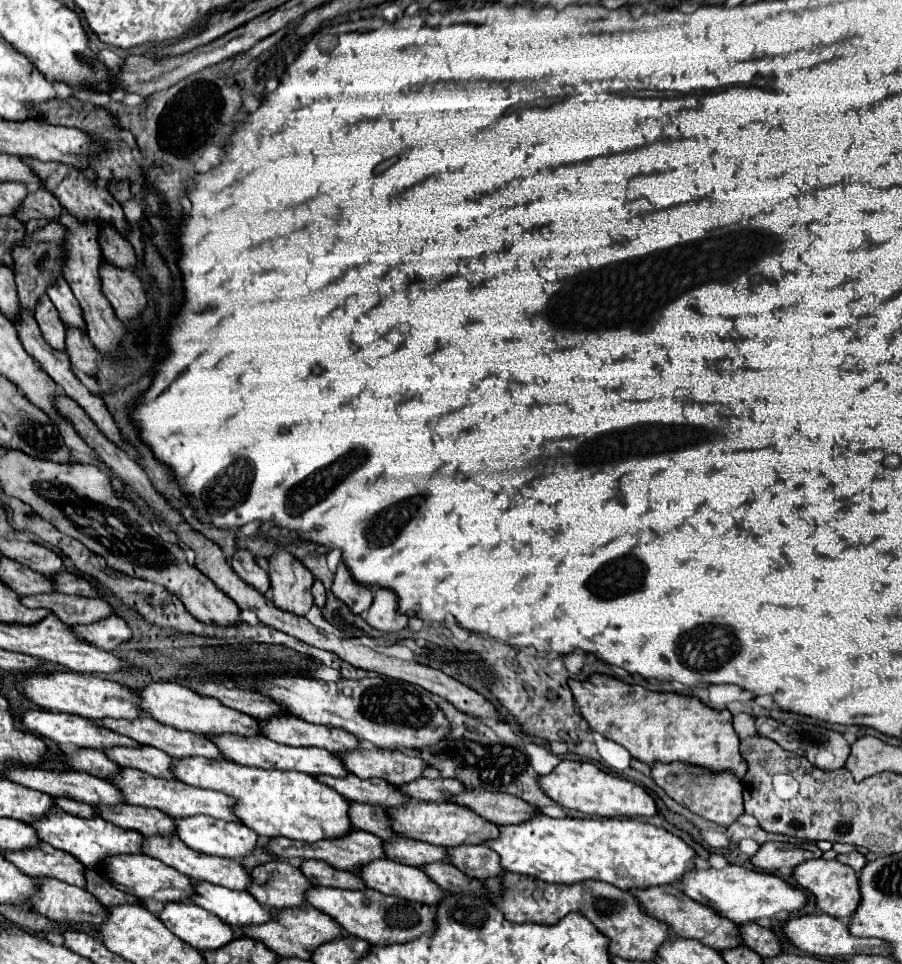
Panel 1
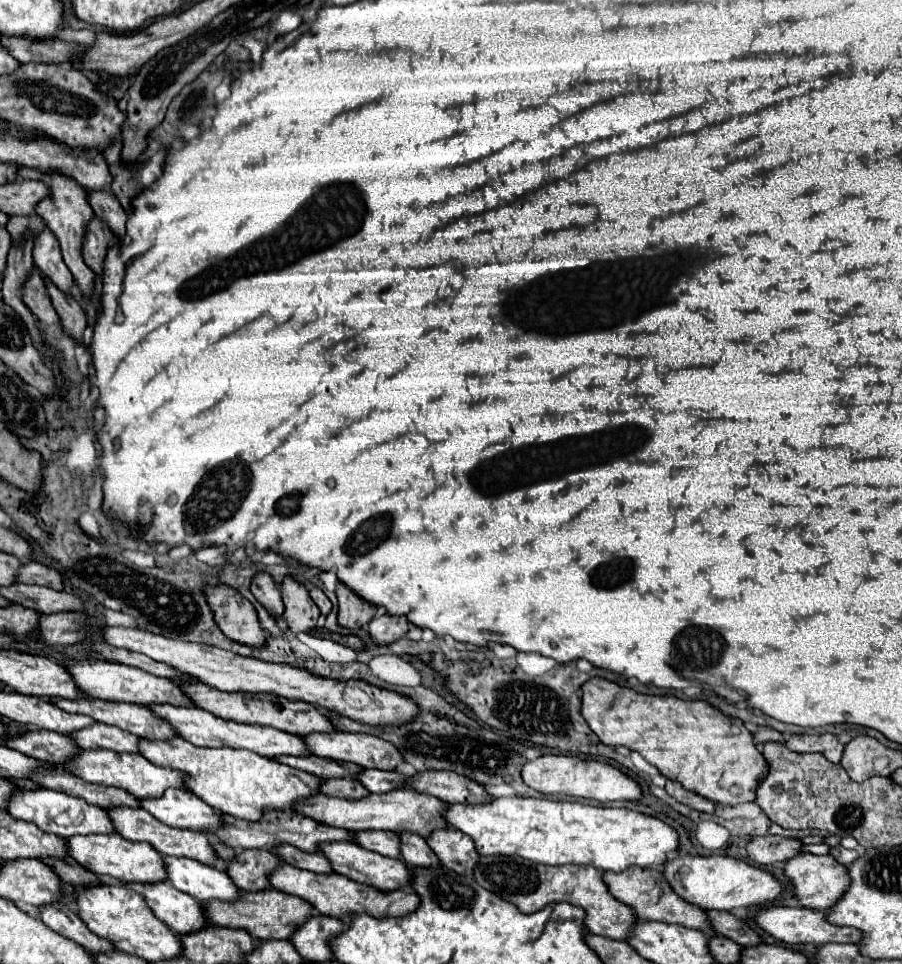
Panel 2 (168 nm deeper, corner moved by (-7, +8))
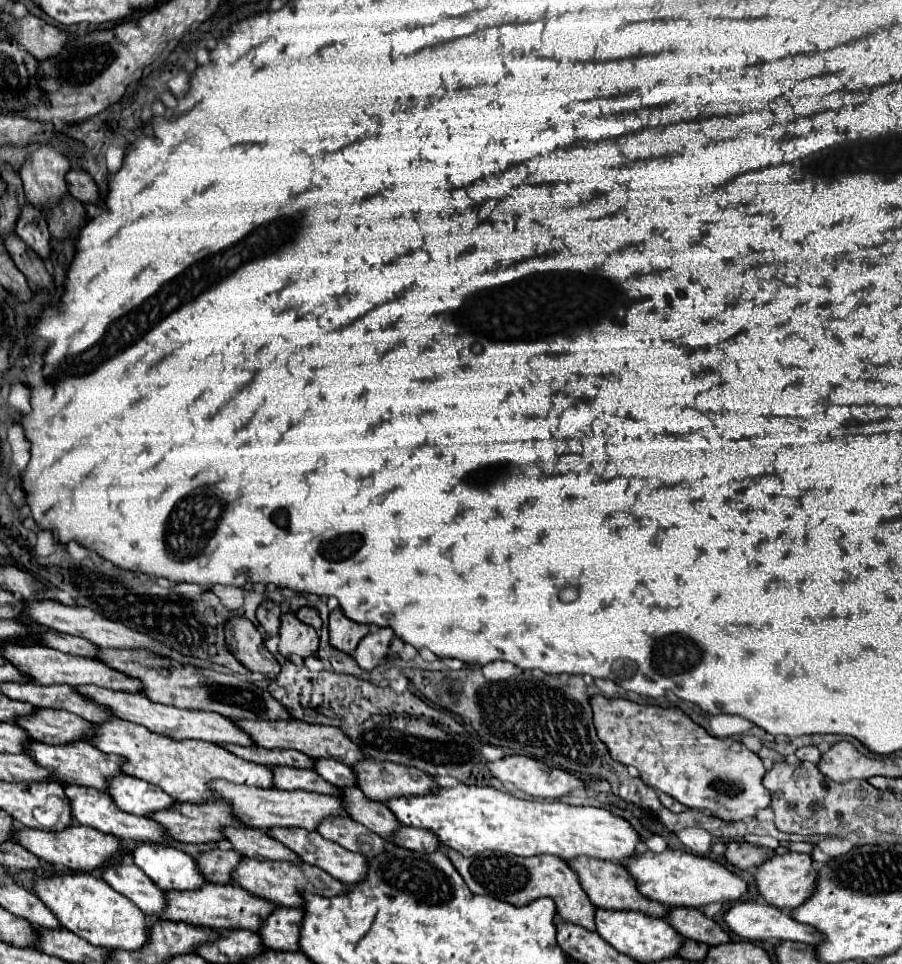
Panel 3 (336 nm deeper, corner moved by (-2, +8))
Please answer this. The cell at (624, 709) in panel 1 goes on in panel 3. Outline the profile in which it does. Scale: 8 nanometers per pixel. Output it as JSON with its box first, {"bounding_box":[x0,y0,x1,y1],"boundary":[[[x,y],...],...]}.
{"bounding_box":[590,696,770,820],"boundary":[[[594,696],[590,700],[594,710],[594,726],[598,738],[608,746],[612,758],[624,766],[640,770],[642,782],[676,798],[680,804],[698,810],[710,810],[720,820],[744,820],[754,818],[758,810],[770,806],[770,794],[762,784],[766,768],[758,754],[750,752],[744,744],[732,738],[712,738],[704,728],[694,724],[680,708],[642,706],[626,698]]]}

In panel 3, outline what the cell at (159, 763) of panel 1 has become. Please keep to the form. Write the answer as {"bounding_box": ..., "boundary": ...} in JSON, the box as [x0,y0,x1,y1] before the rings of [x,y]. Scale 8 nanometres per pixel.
{"bounding_box":[16,708,92,744],"boundary":[[[36,708],[34,714],[26,714],[16,722],[32,740],[46,744],[78,742],[90,732],[92,724],[66,710]]]}

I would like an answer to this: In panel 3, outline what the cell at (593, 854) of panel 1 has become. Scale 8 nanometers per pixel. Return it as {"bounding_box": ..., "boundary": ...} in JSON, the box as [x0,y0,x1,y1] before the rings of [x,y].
{"bounding_box":[386,784,640,862],"boundary":[[[456,784],[432,790],[424,796],[390,798],[386,806],[404,826],[424,828],[436,834],[440,846],[454,848],[464,856],[484,850],[496,850],[516,856],[554,854],[562,860],[574,856],[590,856],[610,862],[624,862],[636,854],[640,836],[620,816],[592,806],[568,806],[562,802],[520,800],[512,794],[490,786]]]}

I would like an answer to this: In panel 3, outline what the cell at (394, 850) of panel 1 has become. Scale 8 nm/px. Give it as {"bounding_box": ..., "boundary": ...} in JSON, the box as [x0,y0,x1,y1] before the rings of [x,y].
{"bounding_box":[318,818,384,856],"boundary":[[[324,818],[318,824],[318,832],[326,838],[332,840],[340,846],[344,846],[350,852],[360,852],[362,856],[372,856],[372,854],[380,854],[384,850],[384,840],[366,830],[366,826],[360,826],[358,822],[354,822],[352,818]]]}

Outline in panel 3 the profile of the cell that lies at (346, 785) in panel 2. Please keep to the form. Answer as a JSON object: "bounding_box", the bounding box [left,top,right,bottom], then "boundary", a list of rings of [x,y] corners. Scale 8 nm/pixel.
{"bounding_box":[272,766,338,794],"boundary":[[[272,766],[274,772],[274,788],[278,790],[306,790],[306,792],[318,792],[318,794],[338,794],[336,786],[330,786],[328,782],[322,782],[314,770],[300,770],[292,766]]]}

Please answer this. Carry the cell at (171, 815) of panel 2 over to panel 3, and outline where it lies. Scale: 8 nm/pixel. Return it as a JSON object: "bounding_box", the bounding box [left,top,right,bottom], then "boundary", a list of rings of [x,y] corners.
{"bounding_box":[108,774,174,816],"boundary":[[[118,774],[110,778],[108,794],[120,810],[136,816],[148,816],[150,812],[164,810],[174,802],[158,786],[126,774]]]}

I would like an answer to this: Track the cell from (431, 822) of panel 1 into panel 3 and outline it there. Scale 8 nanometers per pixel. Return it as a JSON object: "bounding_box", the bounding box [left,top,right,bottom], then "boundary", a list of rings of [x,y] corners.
{"bounding_box":[210,780,346,830],"boundary":[[[214,780],[210,782],[212,792],[228,802],[232,806],[232,814],[250,828],[258,830],[268,830],[274,826],[282,828],[304,828],[304,830],[316,830],[318,822],[328,816],[346,816],[342,810],[342,802],[338,802],[336,796],[328,794],[314,794],[314,792],[304,792],[304,790],[292,790],[292,792],[282,792],[274,788],[258,788],[258,786],[240,786],[240,784],[230,784],[226,780]]]}

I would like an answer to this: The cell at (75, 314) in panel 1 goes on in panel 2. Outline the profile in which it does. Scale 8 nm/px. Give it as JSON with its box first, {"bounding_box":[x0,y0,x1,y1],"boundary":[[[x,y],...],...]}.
{"bounding_box":[33,228,73,292],"boundary":[[[45,228],[39,234],[39,238],[35,242],[35,248],[33,248],[33,260],[35,260],[35,266],[41,270],[41,274],[51,278],[51,282],[55,286],[59,286],[59,290],[71,292],[71,288],[73,288],[73,274],[65,266],[59,242],[51,234],[51,230]]]}

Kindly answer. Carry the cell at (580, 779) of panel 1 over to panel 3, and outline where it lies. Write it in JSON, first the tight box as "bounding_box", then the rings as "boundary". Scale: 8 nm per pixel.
{"bounding_box":[486,754,584,798],"boundary":[[[512,754],[496,762],[486,762],[486,766],[496,780],[510,782],[534,798],[560,798],[574,788],[584,788],[570,772],[548,768],[544,762],[528,756]]]}

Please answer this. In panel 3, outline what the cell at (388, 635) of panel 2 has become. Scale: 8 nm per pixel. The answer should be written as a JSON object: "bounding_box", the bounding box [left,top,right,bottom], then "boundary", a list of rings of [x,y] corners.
{"bounding_box":[354,628,394,672],"boundary":[[[380,628],[378,632],[368,634],[358,644],[358,650],[354,652],[354,660],[358,662],[358,666],[366,672],[374,670],[378,666],[378,662],[388,654],[392,638],[394,638],[394,632],[390,628]]]}

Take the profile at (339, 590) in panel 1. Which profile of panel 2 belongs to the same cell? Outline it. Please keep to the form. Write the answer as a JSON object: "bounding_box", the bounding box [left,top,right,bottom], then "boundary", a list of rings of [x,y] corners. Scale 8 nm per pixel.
{"bounding_box":[337,582,377,628],"boundary":[[[337,582],[337,600],[339,600],[339,624],[347,628],[359,628],[365,626],[375,614],[377,608],[369,602],[365,602],[361,596],[353,594],[349,586],[343,582]]]}

